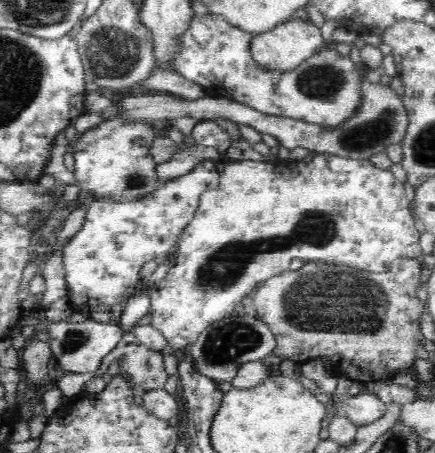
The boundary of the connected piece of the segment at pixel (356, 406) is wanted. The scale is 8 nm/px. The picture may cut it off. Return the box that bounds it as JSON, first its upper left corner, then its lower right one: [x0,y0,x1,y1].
[339,391,383,427]

